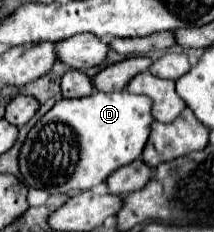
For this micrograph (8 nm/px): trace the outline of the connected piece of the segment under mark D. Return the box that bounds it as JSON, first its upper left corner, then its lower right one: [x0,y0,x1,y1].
[19,91,151,195]

